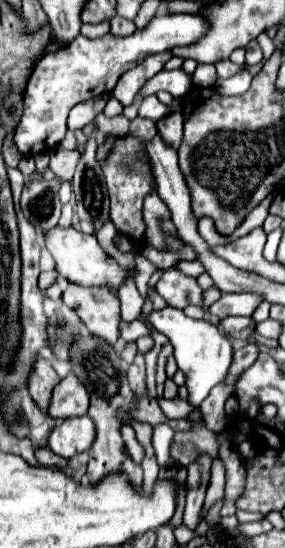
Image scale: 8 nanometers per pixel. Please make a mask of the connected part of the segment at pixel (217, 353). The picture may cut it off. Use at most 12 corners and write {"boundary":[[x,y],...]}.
{"boundary":[[165,306],[139,320],[165,334],[201,404],[233,364],[229,338]]}

